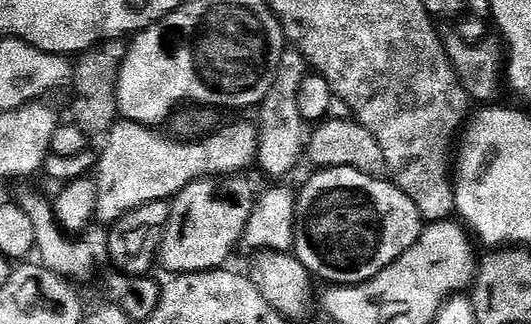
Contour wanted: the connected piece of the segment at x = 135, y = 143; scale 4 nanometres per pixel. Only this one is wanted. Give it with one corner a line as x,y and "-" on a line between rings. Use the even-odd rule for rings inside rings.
119,120
111,127
106,135
107,143
103,146
99,158
97,154
97,170
99,174
95,178
97,188
97,208
95,218
104,224
116,222
123,217
128,210
135,210
150,202
167,202
181,193
190,182
196,182
202,178
222,178
224,176
239,176
250,166
256,165
258,156
259,131
254,125
241,122
237,126
229,126
225,130
218,129
215,133
200,140
172,140
170,137
161,138
154,134
154,129
143,126
139,122

